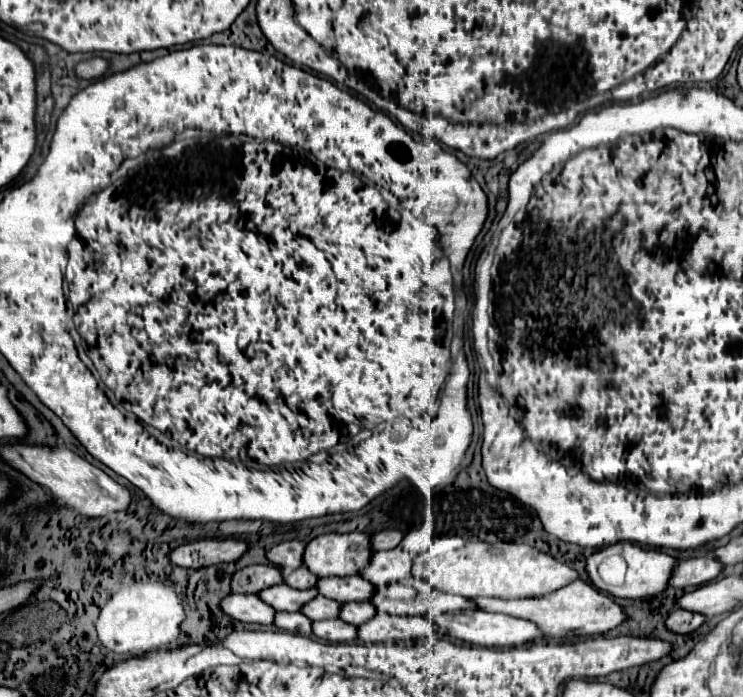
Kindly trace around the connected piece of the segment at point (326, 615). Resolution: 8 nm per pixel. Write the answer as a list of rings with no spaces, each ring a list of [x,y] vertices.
[[[318,595],[314,601],[306,603],[302,607],[302,613],[306,617],[310,617],[312,621],[322,621],[322,619],[336,619],[340,613],[340,603],[338,601],[330,601],[328,597]]]

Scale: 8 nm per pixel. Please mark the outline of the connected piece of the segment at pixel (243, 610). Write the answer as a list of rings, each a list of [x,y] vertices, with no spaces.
[[[230,595],[222,601],[222,611],[236,621],[272,625],[274,623],[274,607],[266,605],[258,595]]]

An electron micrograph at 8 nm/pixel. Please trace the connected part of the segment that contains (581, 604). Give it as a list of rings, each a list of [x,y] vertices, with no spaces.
[[[582,579],[558,589],[556,593],[540,597],[540,599],[512,599],[512,601],[504,601],[504,599],[476,597],[474,601],[484,611],[496,611],[496,613],[512,615],[512,617],[530,619],[544,631],[546,637],[598,635],[598,633],[606,633],[606,631],[622,625],[624,621],[628,621],[628,615],[626,615],[622,605],[614,603],[610,595],[604,595],[594,585],[590,585],[590,583],[582,581]]]

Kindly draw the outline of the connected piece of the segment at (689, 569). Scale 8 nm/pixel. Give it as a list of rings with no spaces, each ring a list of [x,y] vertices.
[[[708,553],[704,557],[682,561],[676,567],[670,583],[674,587],[680,587],[680,589],[698,587],[698,585],[704,585],[708,581],[714,581],[722,571],[724,571],[724,565],[712,553]]]

